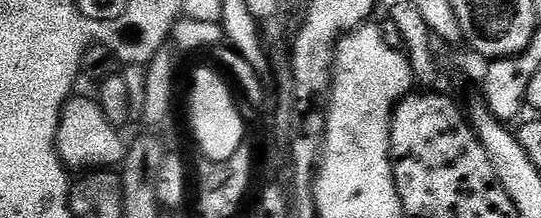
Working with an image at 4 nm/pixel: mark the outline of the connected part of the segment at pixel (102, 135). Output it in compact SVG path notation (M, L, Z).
M75 95L66 101L58 119L58 153L67 169L78 171L78 174L87 170L114 170L126 159L127 141L122 141L119 129L104 114L97 99Z

